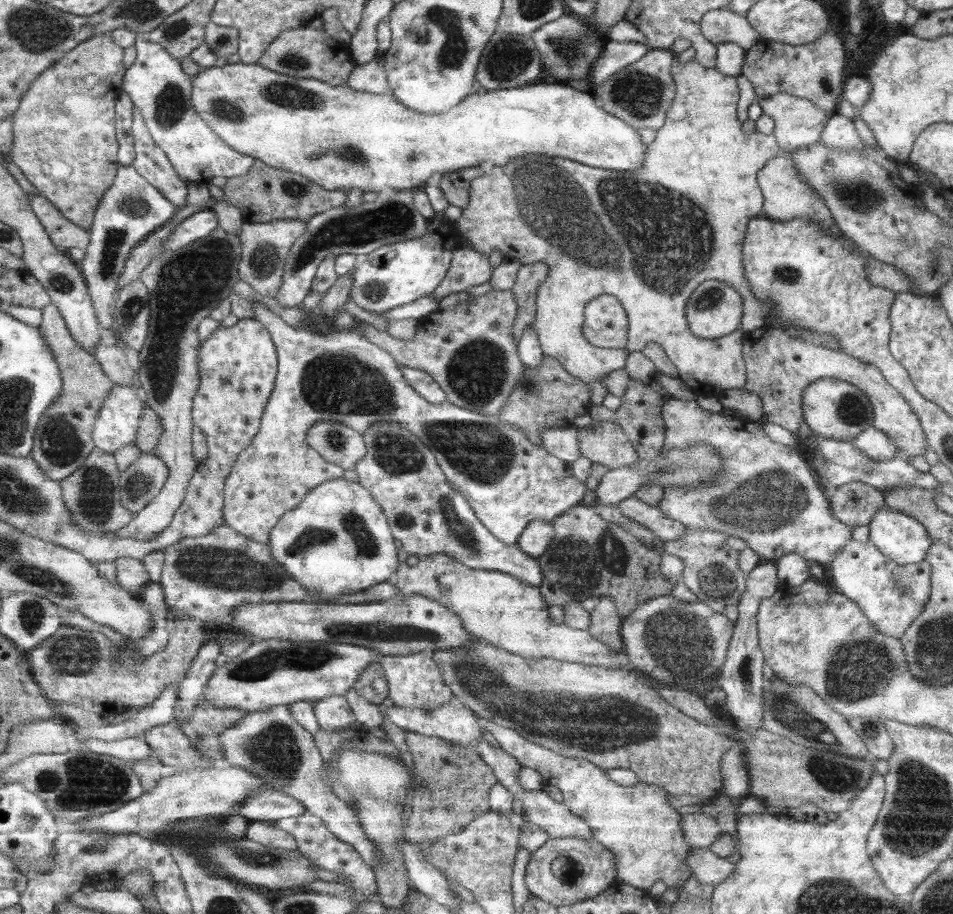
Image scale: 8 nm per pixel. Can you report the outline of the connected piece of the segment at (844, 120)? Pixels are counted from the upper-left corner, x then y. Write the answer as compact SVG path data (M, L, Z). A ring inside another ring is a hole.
M832 114L821 134L823 143L830 149L848 149L850 151L863 151L864 142L856 133L854 121L851 118Z

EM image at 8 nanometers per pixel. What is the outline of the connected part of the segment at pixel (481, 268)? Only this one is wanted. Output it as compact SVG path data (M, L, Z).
M460 235L461 244L453 252L452 262L444 280L434 290L432 297L442 301L448 294L467 291L474 286L484 286L492 277L493 268L488 256L478 252Z

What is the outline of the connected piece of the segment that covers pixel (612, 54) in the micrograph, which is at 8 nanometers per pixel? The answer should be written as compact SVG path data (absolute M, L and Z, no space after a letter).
M607 40L604 50L600 53L592 68L592 91L601 86L605 80L622 71L624 67L640 60L650 49L648 44L641 42L618 42Z

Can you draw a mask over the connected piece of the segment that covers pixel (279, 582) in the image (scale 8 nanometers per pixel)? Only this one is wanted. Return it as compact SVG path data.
M222 523L207 535L184 537L176 545L163 551L165 563L163 564L159 583L165 594L165 603L168 607L179 610L180 613L182 612L182 617L192 617L206 625L206 621L212 614L214 620L216 620L216 625L226 626L235 608L242 607L243 604L298 601L320 602L299 582L296 582L279 562L272 558L271 552L272 549L267 544L261 544L259 541L249 539L225 523Z

